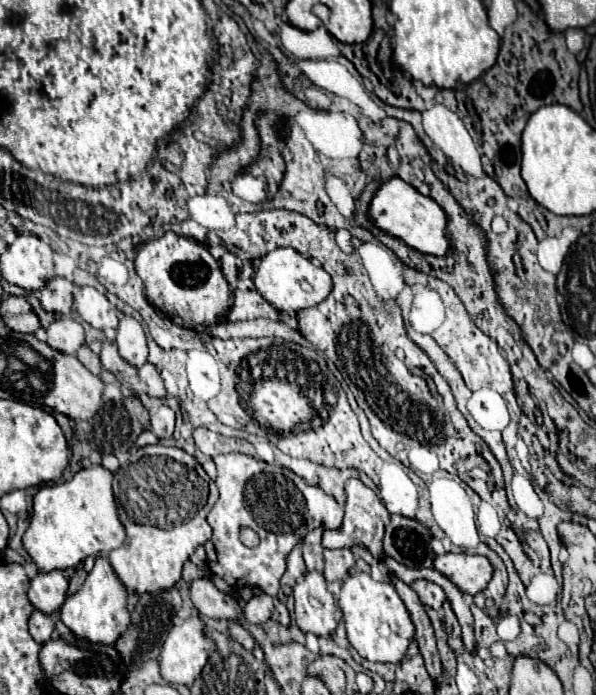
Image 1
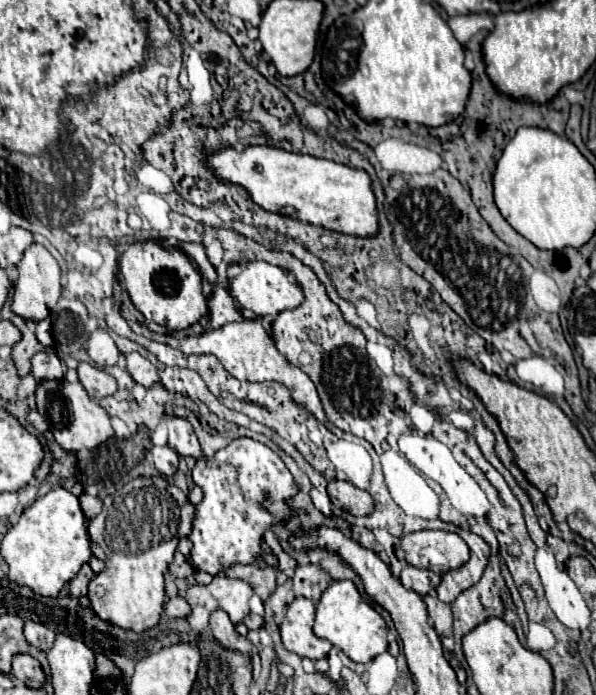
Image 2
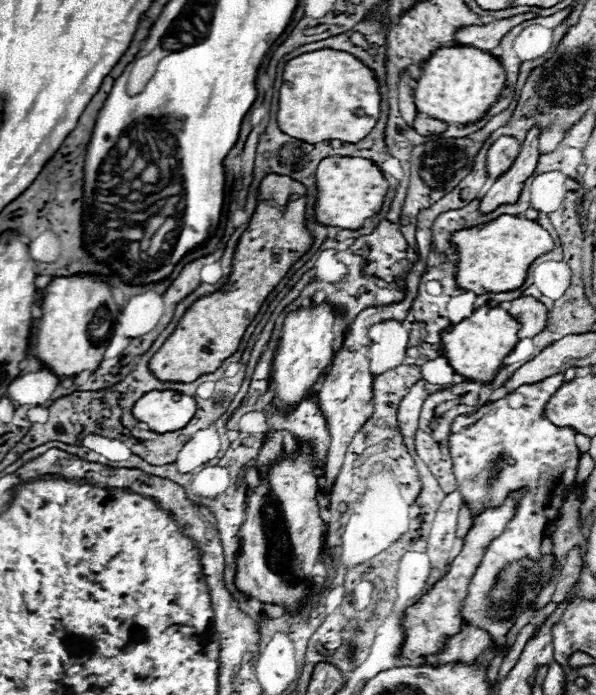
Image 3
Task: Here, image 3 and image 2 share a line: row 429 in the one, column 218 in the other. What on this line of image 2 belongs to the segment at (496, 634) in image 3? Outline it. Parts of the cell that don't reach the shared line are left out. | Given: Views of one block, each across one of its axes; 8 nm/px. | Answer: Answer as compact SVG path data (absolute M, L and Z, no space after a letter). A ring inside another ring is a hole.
M236 438L212 458L198 460L192 470L192 482L200 486L202 502L196 506L192 532L188 534L192 542L190 564L208 574L218 574L236 562L252 564L256 556L264 558L268 566L276 566L276 558L260 546L262 534L270 524L280 522L280 516L288 516L284 498L296 492L292 474L278 454L252 438ZM272 494L276 518L268 512L272 510Z

